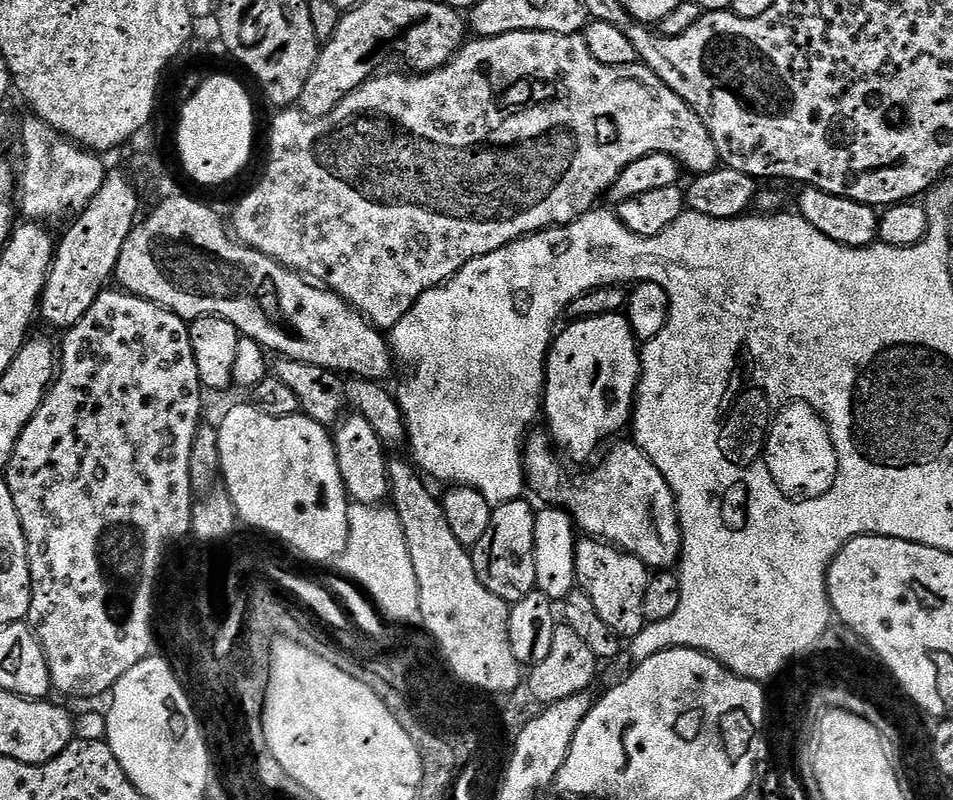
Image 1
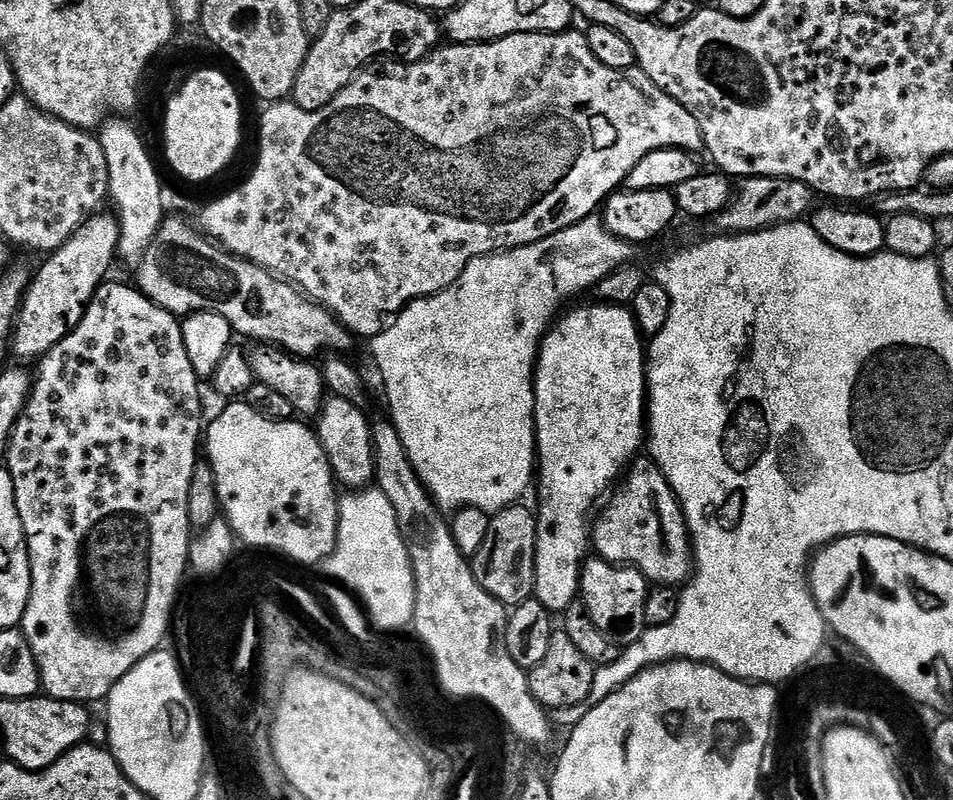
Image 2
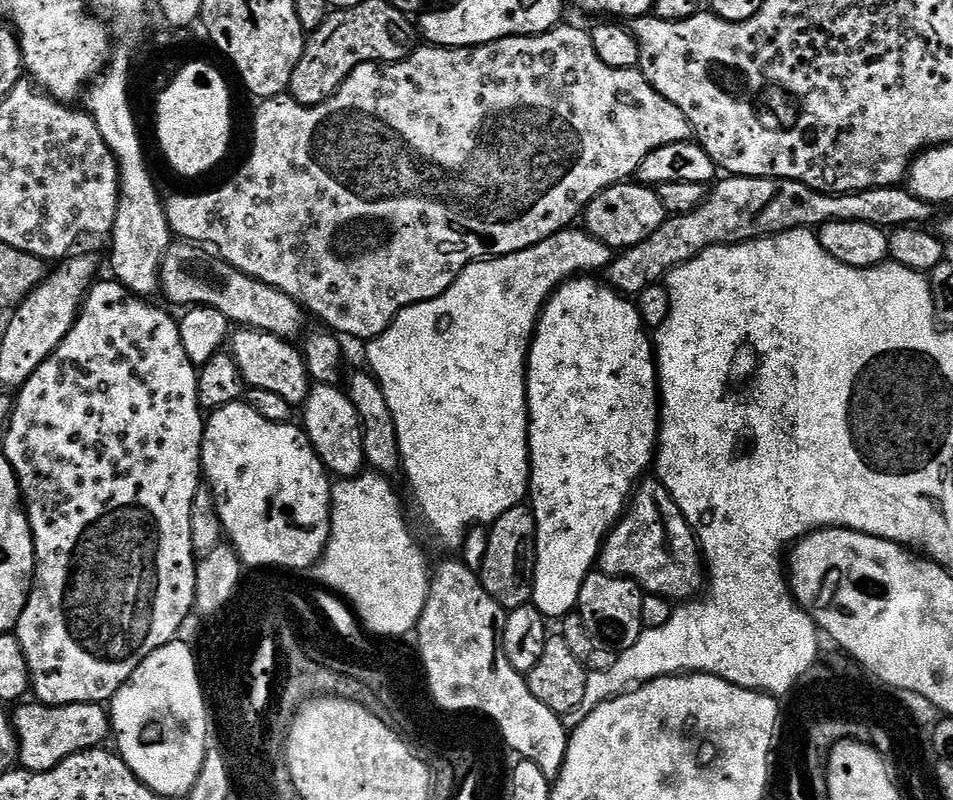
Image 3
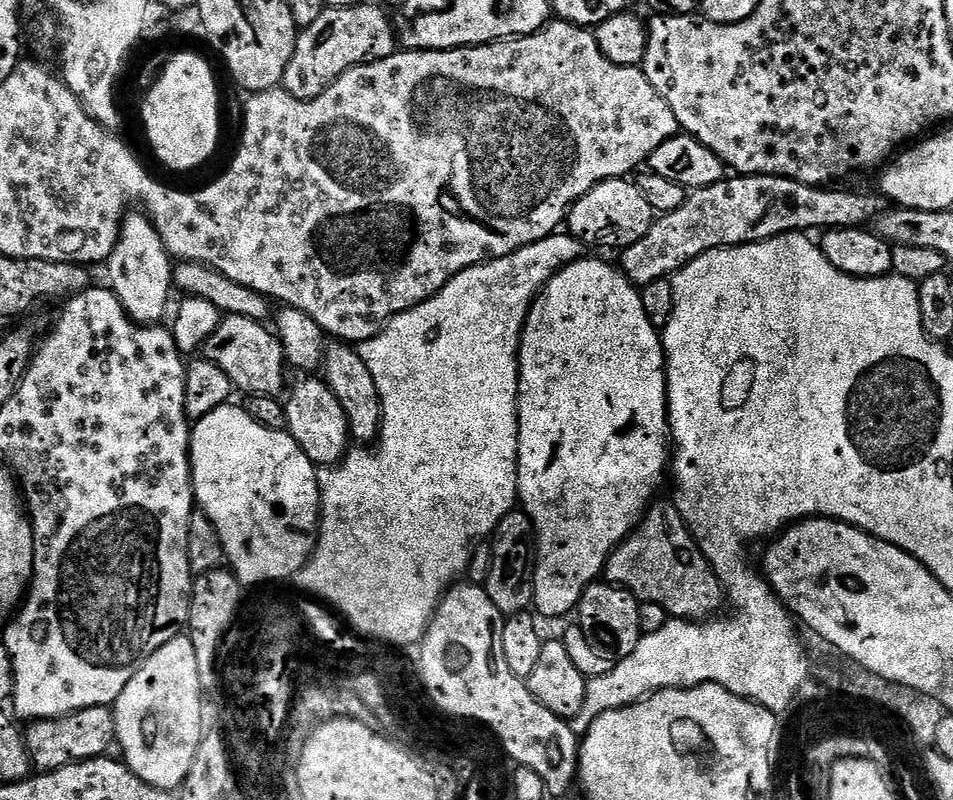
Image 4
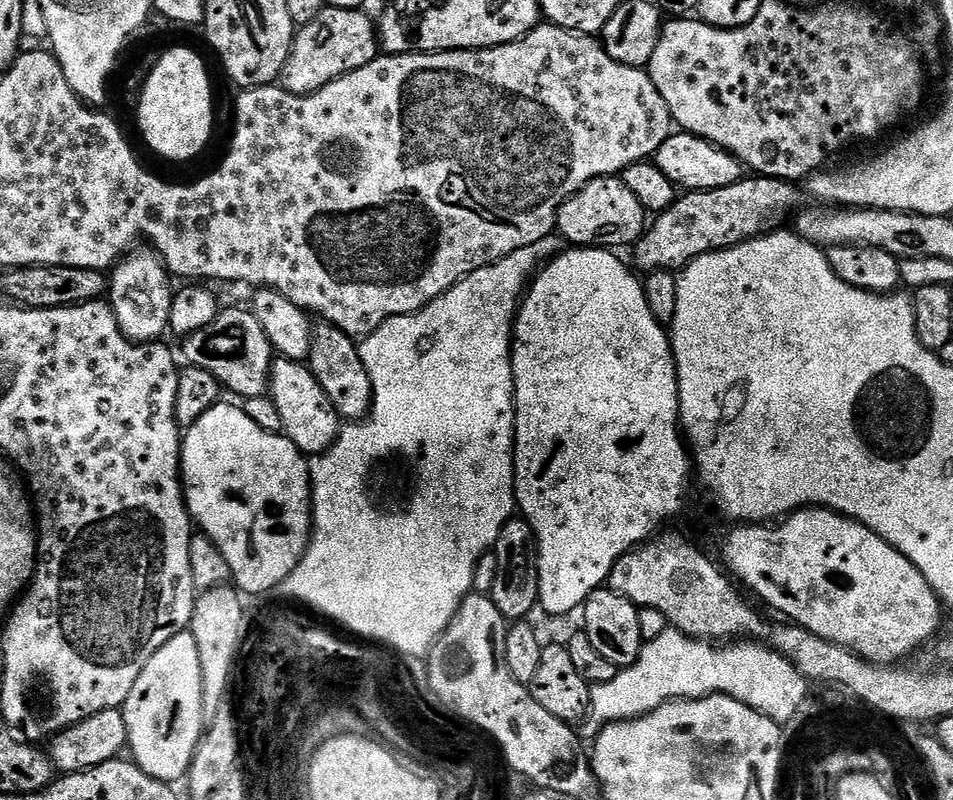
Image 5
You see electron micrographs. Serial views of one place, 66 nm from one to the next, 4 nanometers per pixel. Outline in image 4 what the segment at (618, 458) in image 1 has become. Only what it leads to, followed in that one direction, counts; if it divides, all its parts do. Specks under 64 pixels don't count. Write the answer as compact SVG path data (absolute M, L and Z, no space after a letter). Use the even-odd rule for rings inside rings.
M657 499L648 507L632 535L609 554L602 576L641 602L658 602L669 617L678 620L706 620L715 617L726 604L723 584L671 499Z

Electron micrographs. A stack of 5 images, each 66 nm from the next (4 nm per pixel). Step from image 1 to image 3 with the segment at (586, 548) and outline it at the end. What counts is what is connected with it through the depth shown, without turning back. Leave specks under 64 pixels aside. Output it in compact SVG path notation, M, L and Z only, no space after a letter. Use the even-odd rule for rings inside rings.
M594 570L582 582L582 590L578 594L576 608L586 622L586 630L598 638L598 642L606 642L616 653L630 650L634 642L638 642L640 635L644 633L645 626L642 622L642 602L646 593L636 583L626 578L607 576L604 572Z

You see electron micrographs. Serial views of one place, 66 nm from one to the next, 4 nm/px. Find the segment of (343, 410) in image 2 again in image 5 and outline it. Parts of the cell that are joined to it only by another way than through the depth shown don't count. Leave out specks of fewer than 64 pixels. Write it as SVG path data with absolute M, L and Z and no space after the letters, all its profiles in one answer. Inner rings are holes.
M283 358L273 359L268 383L274 406L278 406L278 414L282 414L283 435L288 436L290 442L294 442L294 446L298 446L298 450L309 458L327 452L340 433L342 421L330 398L326 398L326 390L318 386L318 378L314 378L307 363Z

